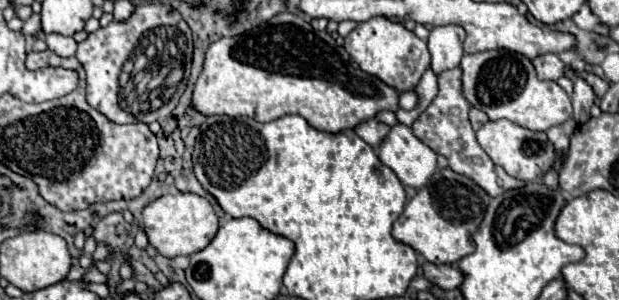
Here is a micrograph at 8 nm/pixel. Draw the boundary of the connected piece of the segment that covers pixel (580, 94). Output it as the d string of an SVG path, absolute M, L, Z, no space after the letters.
M577 78L577 80L575 80L575 90L573 90L571 100L573 100L573 108L575 108L575 114L573 114L575 122L577 122L577 124L585 124L585 122L591 118L589 110L591 110L591 106L593 106L595 94L593 94L591 86L589 86L583 78Z

